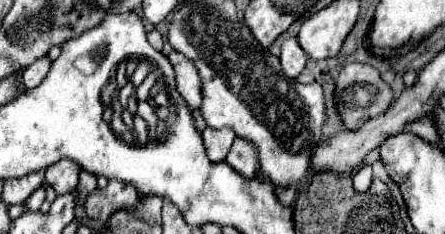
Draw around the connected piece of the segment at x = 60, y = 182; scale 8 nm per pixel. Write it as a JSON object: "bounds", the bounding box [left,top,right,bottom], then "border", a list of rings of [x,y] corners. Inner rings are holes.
{"bounds":[46,160,80,196],"border":[[[58,160],[52,168],[46,168],[46,184],[54,188],[56,196],[64,196],[76,188],[76,176],[80,168],[72,164],[72,160]]]}

